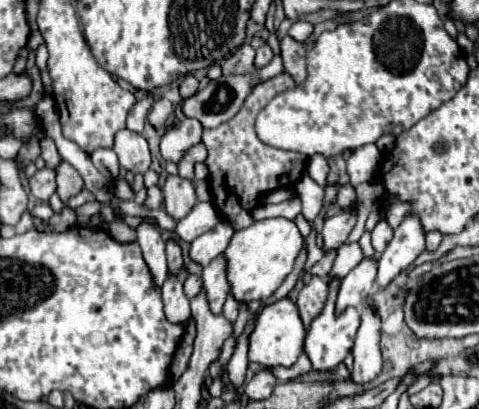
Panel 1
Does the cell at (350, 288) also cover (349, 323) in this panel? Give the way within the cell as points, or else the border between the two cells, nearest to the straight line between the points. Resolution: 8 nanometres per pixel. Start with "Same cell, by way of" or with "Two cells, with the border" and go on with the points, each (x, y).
Two cells, with the border (341, 281), (335, 303), (335, 313), (337, 315), (340, 315), (342, 312), (344, 312), (344, 310), (347, 310), (351, 307), (360, 310)

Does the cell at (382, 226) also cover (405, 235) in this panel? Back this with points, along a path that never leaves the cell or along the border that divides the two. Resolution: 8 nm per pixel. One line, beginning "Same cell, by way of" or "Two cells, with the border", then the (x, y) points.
Two cells, with the border (379, 255), (382, 252), (384, 252), (384, 250), (388, 247), (390, 240), (392, 240), (393, 238), (393, 231)

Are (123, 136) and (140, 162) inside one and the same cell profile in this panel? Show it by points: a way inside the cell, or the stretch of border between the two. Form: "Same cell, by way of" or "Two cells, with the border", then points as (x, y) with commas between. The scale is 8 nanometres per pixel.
Same cell, by way of (135, 148)

